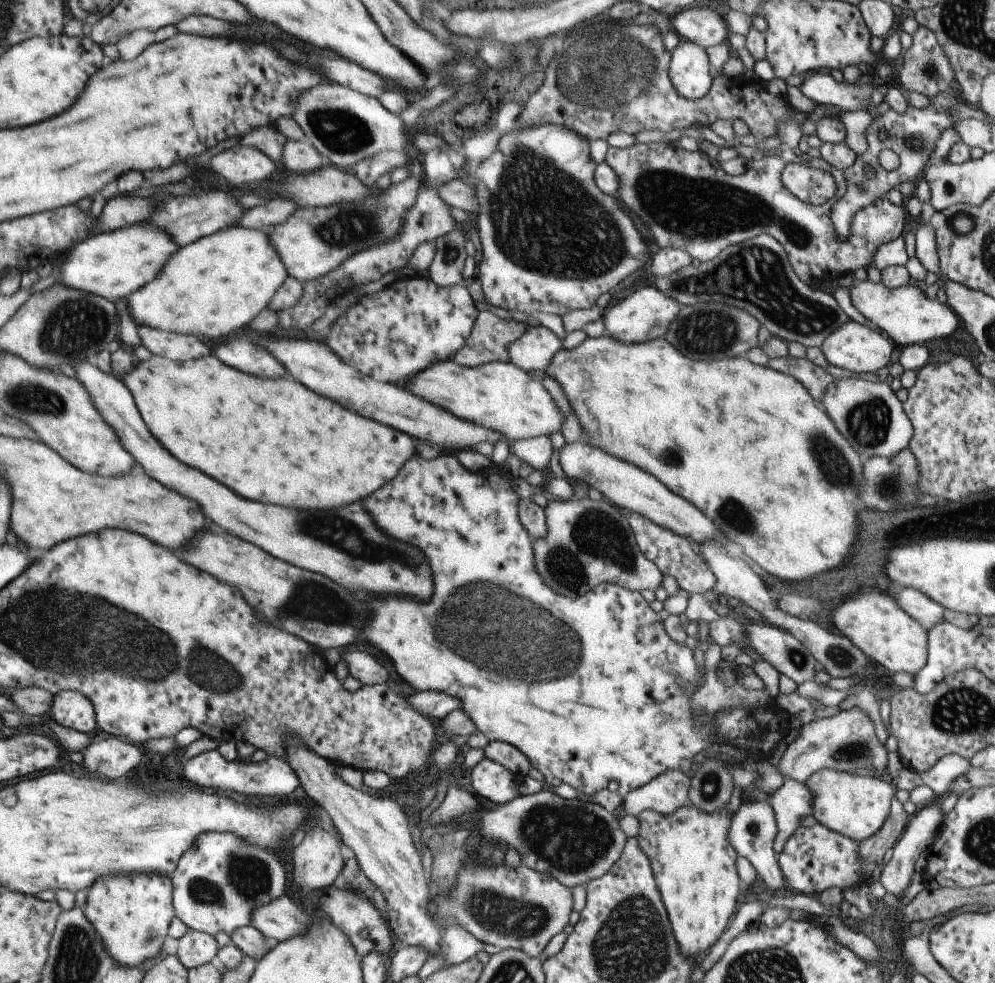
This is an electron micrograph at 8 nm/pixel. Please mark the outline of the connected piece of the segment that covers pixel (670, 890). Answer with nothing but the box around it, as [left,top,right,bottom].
[636,803,741,959]

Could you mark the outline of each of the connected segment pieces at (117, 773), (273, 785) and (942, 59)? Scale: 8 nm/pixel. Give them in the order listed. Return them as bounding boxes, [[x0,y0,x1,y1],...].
[[82,737,143,782],[180,749,298,798],[898,26,956,98]]

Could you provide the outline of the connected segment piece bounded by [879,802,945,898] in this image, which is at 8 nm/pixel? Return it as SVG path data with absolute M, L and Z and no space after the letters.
M931 802L924 808L918 809L916 814L912 815L908 824L902 832L899 840L893 846L893 855L890 861L882 868L882 874L880 874L879 881L886 888L887 892L892 893L892 896L896 898L902 898L904 892L908 890L910 882L912 882L912 876L914 876L914 866L916 866L916 860L922 852L926 852L930 845L934 842L935 836L938 836L945 818L940 806Z

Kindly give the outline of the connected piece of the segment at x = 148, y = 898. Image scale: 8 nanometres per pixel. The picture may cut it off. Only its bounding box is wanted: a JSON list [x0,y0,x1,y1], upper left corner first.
[83,874,175,966]

